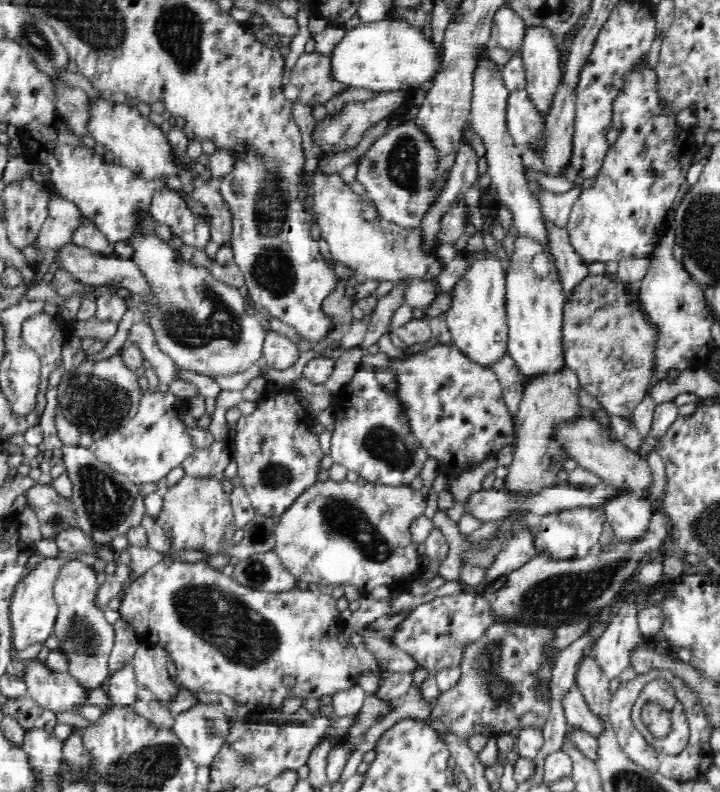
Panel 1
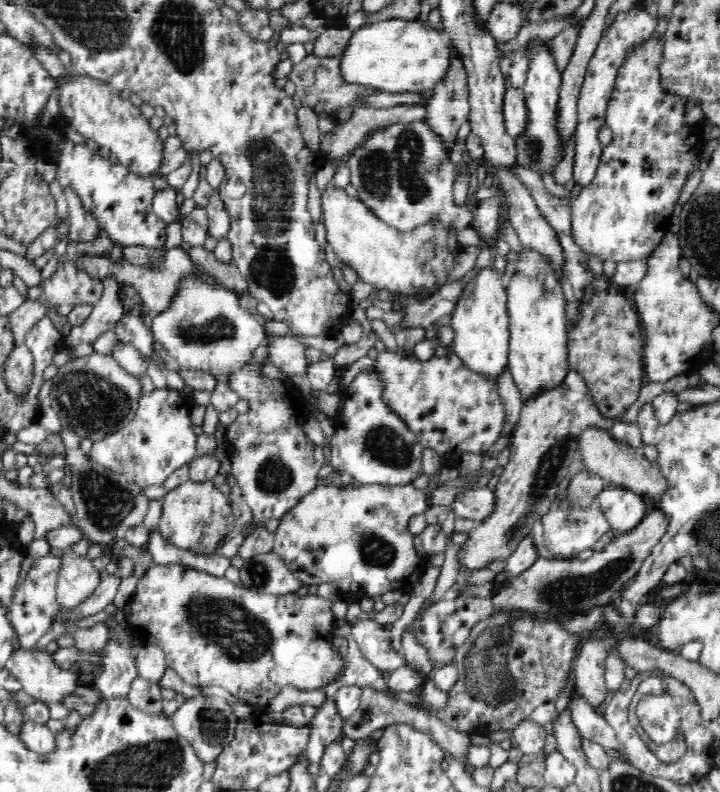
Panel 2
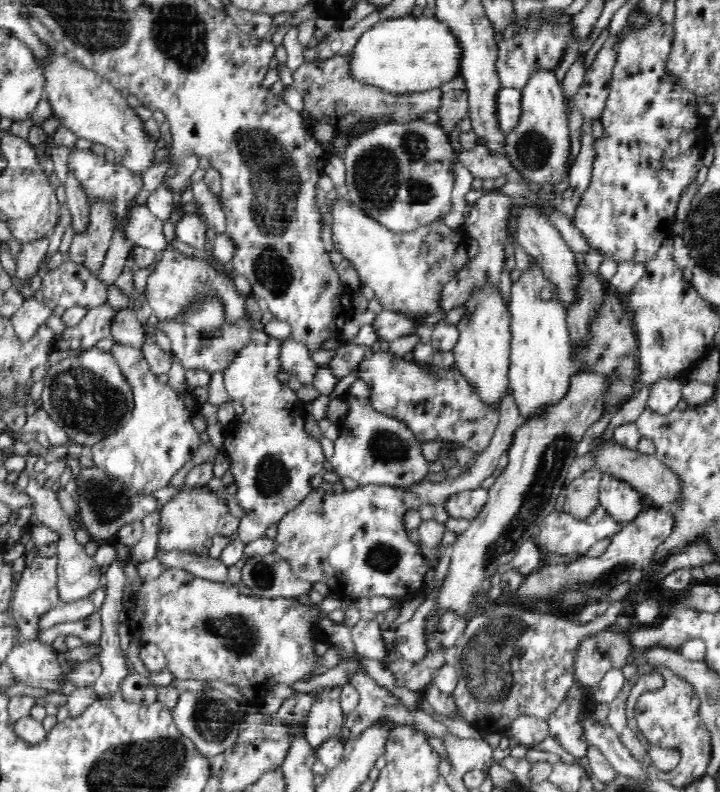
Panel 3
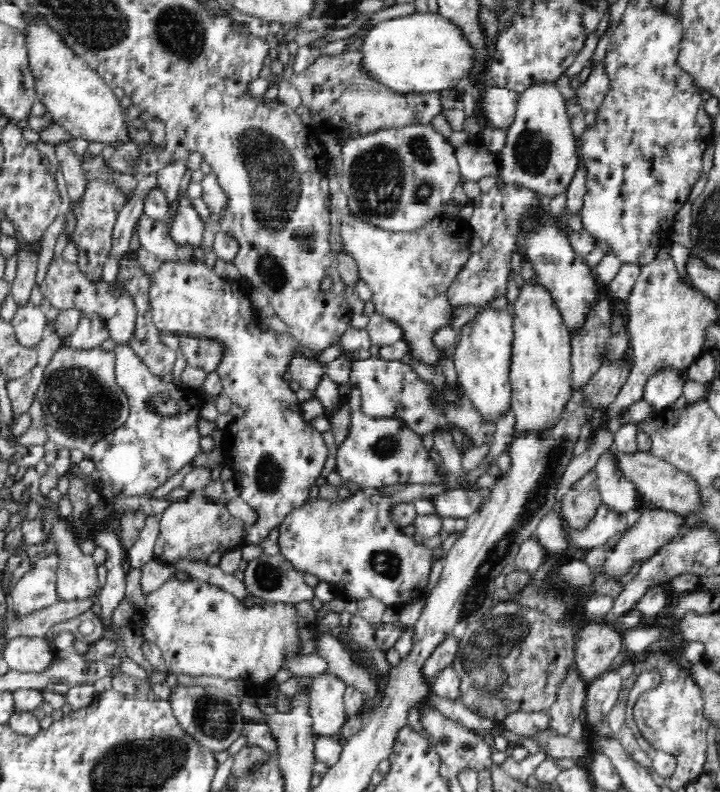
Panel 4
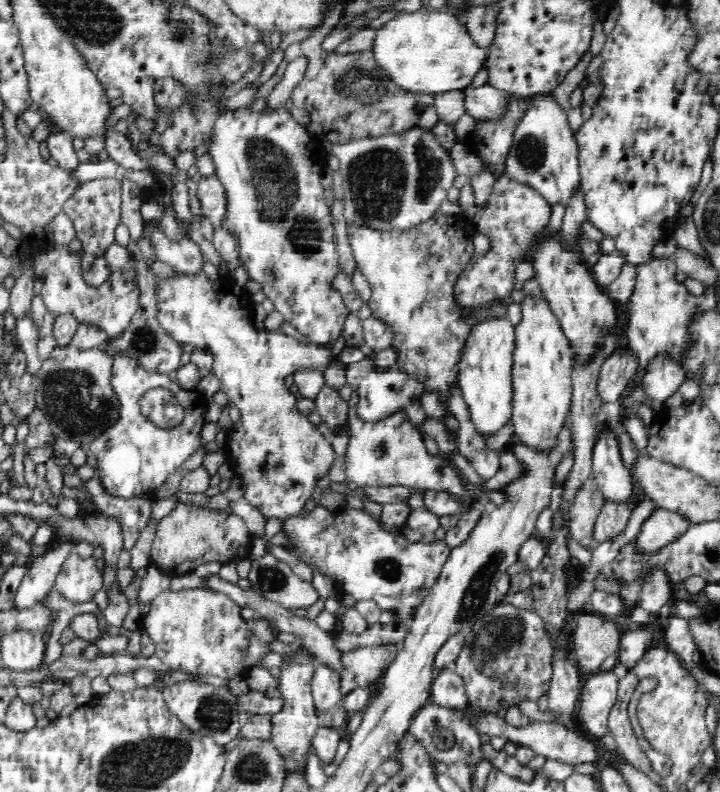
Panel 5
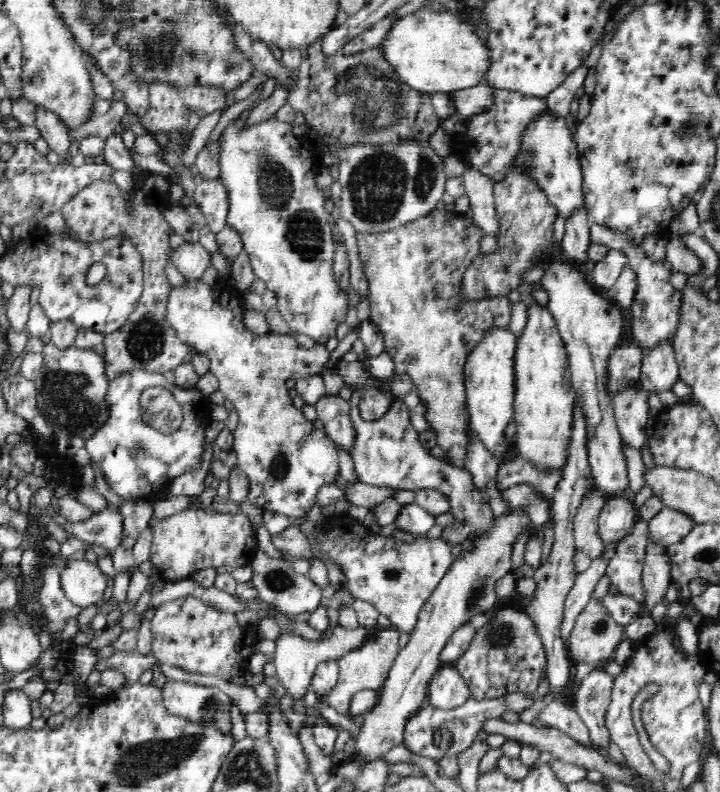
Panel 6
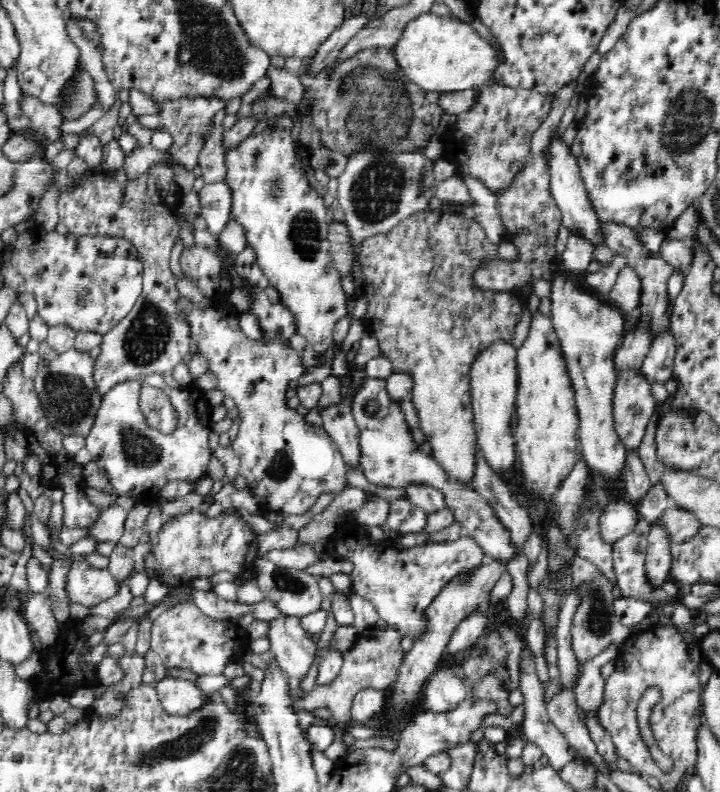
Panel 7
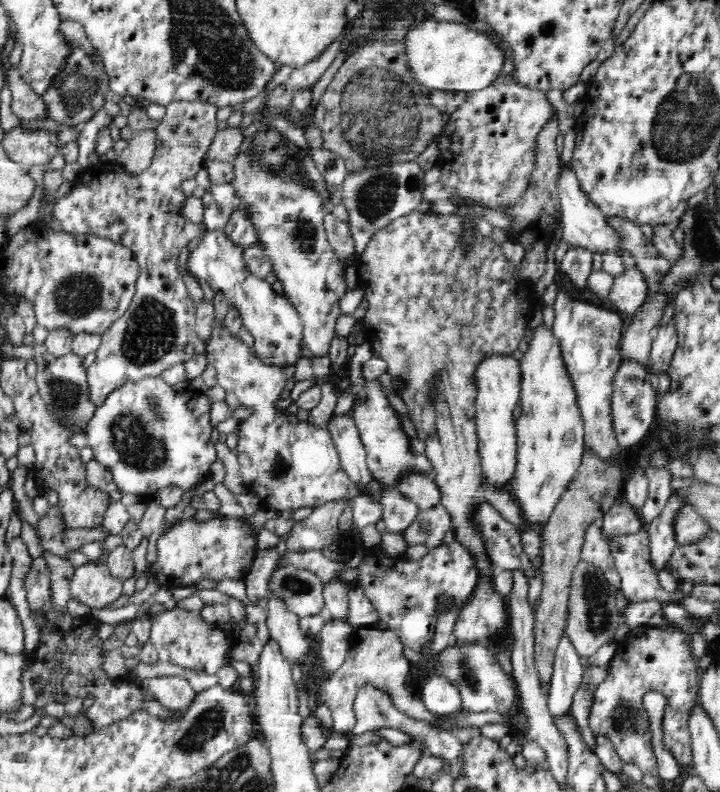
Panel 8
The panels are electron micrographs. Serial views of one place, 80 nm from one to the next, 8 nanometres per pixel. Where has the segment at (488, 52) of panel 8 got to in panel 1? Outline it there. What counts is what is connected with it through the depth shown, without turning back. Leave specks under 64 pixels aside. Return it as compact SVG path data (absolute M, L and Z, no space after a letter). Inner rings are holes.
M384 19L372 23L360 23L356 28L348 31L345 38L336 46L331 58L331 75L339 84L368 88L376 92L399 90L402 86L413 86L418 89L420 84L434 79L441 68L441 52L433 42L433 38L426 38L423 32L408 22L395 22L394 19Z

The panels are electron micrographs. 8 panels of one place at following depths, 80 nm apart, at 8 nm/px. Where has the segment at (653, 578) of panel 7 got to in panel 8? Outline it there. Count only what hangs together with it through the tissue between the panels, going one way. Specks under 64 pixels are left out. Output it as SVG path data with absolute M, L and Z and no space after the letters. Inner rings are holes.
M671 494L668 504L653 522L646 525L650 542L650 563L654 570L669 569L668 562L673 551L679 546L675 538L674 522L678 512L687 505L683 498Z

